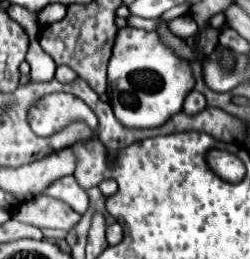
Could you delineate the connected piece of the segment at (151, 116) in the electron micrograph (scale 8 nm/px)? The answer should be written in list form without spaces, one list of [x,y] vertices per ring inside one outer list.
[[[119,28],[113,54],[109,58],[109,104],[117,120],[127,128],[157,128],[173,114],[183,110],[185,96],[195,86],[195,76],[189,60],[181,58],[157,32]]]

